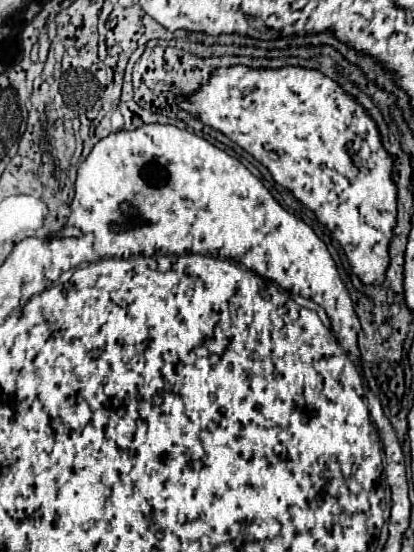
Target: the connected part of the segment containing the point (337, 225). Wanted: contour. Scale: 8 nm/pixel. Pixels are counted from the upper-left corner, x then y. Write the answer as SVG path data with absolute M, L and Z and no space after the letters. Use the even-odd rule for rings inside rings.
M236 64L228 68L214 68L206 84L188 96L176 96L176 104L202 124L220 130L258 162L262 162L270 170L272 178L280 186L288 188L332 232L332 236L344 248L352 272L364 284L384 282L390 264L388 246L396 228L398 194L396 182L392 180L394 160L380 142L376 120L372 120L338 82L314 68L250 68ZM348 144L352 144L352 150L360 156L360 166L354 164Z

